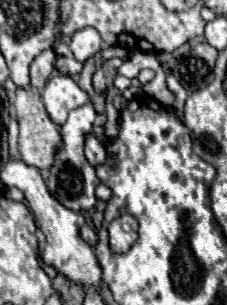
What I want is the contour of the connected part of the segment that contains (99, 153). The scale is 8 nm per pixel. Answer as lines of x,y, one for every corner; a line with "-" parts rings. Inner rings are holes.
87,134
85,136
85,158
93,166
103,164
103,160
105,160
105,146
97,140
95,134

